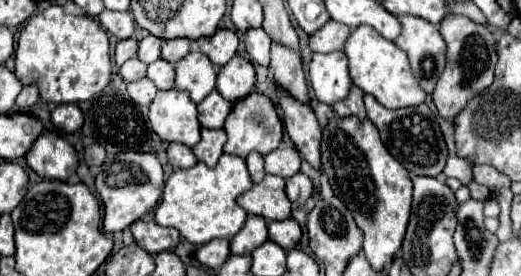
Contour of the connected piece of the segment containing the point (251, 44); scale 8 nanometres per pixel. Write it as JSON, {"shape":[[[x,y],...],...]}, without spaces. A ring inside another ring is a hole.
{"shape":[[[249,29],[245,33],[245,47],[249,57],[263,65],[269,67],[269,51],[271,51],[271,37],[263,29]]]}

